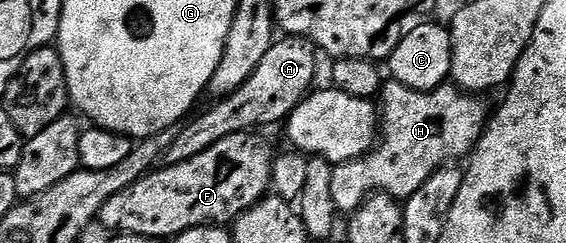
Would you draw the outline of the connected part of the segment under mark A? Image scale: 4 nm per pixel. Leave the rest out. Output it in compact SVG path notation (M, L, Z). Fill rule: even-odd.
M283 36L272 41L269 52L265 52L261 64L257 64L253 76L249 76L249 80L245 80L241 88L220 97L216 106L209 107L204 114L196 113L178 127L177 140L173 140L173 144L169 144L164 152L162 165L172 166L193 160L193 156L201 156L201 152L225 140L225 136L255 132L260 129L258 126L271 126L274 122L286 123L287 117L303 103L316 85L315 54L317 55L316 47L306 38Z

